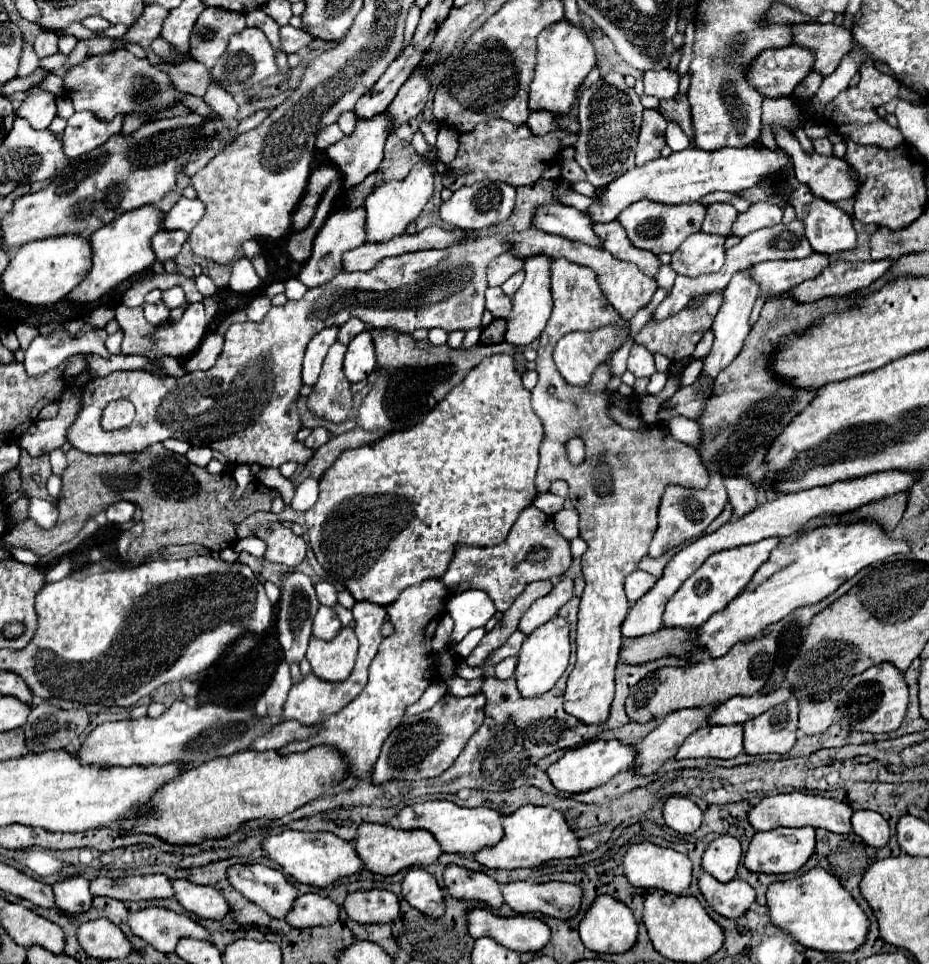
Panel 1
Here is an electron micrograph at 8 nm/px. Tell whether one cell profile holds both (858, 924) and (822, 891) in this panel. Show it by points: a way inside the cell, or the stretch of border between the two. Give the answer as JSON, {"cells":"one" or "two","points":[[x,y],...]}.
{"cells":"one","points":[[835,911]]}

